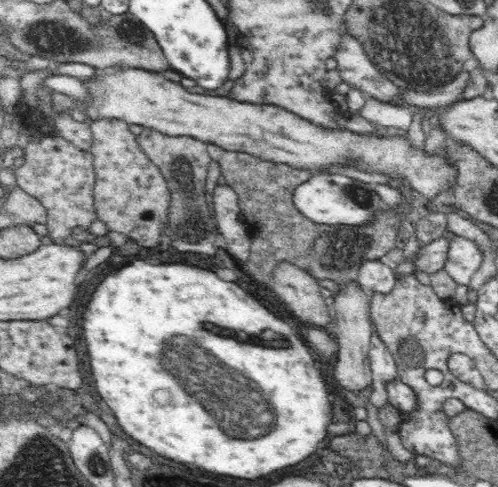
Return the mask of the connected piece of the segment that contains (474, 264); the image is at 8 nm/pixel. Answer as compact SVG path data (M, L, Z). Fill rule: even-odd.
M455 235L455 240L451 243L446 270L458 285L466 284L469 286L472 278L480 269L482 260L482 252L476 243Z

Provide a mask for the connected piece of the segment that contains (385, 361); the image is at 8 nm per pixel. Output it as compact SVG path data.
M374 332L369 350L369 361L372 372L372 393L369 400L379 408L388 401L388 384L401 381L397 375L396 361L388 347Z

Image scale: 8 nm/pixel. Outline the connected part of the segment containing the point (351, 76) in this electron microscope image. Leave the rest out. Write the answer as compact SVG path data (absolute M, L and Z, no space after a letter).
M343 34L334 57L342 80L352 88L367 92L380 102L406 105L399 100L401 88L379 71L358 38Z

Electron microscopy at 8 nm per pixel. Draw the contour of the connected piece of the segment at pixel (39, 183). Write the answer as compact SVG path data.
M50 133L41 143L28 142L24 150L24 164L15 169L18 187L37 198L47 210L47 229L54 244L70 245L72 230L82 226L88 232L98 220L98 207L94 205L94 155L78 150L71 142Z

